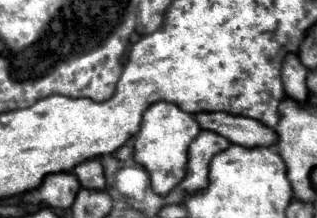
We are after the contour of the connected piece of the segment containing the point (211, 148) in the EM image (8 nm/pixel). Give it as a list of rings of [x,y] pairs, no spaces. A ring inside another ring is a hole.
[[[200,131],[200,135],[190,143],[186,177],[180,183],[180,187],[186,189],[186,193],[196,193],[198,189],[206,189],[208,185],[206,173],[208,173],[210,159],[228,147],[230,141],[226,141],[226,137],[216,135],[214,131]]]

